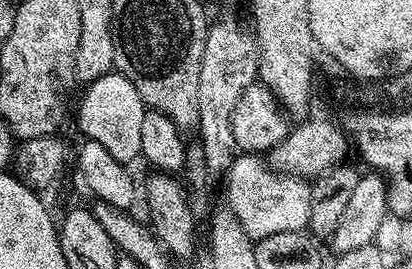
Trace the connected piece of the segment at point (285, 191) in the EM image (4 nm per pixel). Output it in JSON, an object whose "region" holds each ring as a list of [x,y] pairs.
{"region":[[[238,154],[232,165],[232,172],[245,172],[249,176],[249,181],[238,183],[237,190],[229,197],[228,204],[250,237],[260,239],[283,231],[306,228],[313,190],[307,187],[302,178],[278,173],[258,154]]]}

